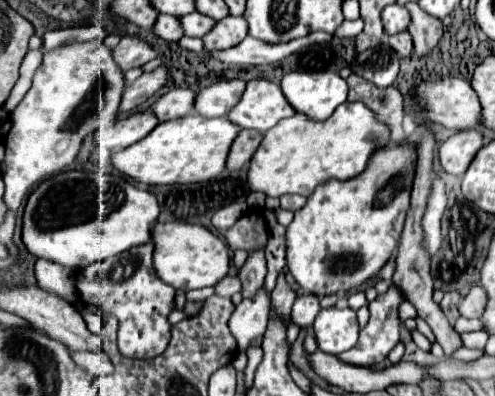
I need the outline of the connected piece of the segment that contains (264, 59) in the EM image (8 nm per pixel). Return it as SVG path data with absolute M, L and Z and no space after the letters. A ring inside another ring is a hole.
M248 36L242 44L230 48L230 50L222 50L222 52L210 52L214 58L218 58L220 62L226 64L236 64L236 66L258 66L258 64L274 64L280 62L284 58L288 58L290 54L298 52L302 46L310 44L314 40L314 36L304 36L298 40L290 40L284 44L268 44L268 42L260 42L252 36Z

